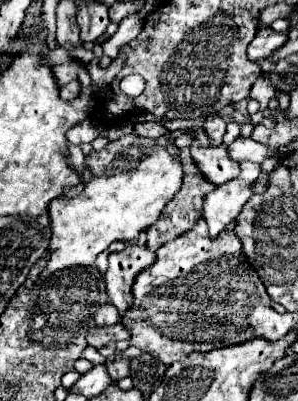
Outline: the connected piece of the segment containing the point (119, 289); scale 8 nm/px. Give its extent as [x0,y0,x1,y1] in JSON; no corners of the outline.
[105,245,155,317]

